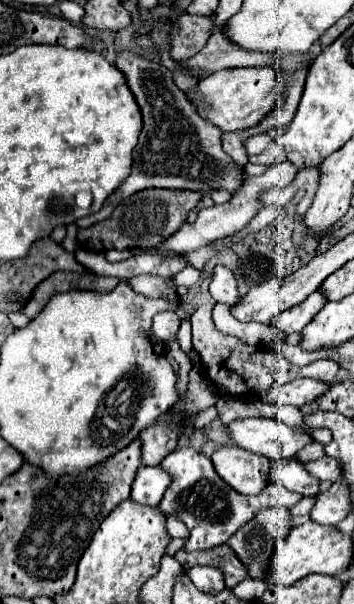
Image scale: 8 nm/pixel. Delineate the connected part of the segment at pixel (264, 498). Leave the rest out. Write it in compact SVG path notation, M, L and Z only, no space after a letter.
M180 448L168 454L160 468L172 476L172 484L168 486L164 498L160 500L160 510L166 516L174 516L186 524L190 530L190 538L184 544L186 550L206 550L214 546L226 544L246 522L250 522L260 508L290 508L294 506L302 496L296 496L294 492L288 492L280 488L280 484L266 486L256 496L242 496L234 488L230 488L214 470L214 464L204 454L192 450L192 448Z

